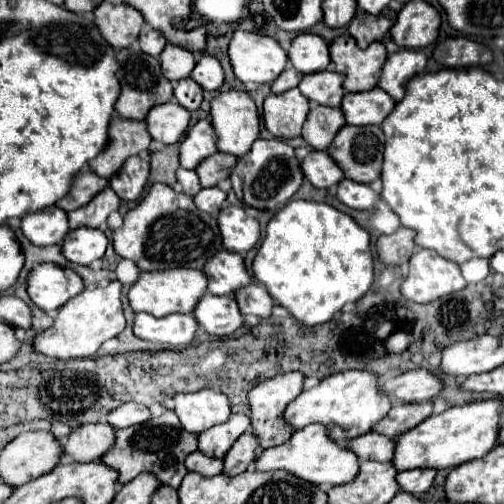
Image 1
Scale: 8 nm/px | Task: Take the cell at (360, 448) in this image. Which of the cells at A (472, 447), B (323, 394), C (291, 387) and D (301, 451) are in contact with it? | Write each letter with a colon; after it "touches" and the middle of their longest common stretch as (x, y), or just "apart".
A: touches (395, 450)
B: touches (359, 436)
C: apart
D: touches (352, 451)

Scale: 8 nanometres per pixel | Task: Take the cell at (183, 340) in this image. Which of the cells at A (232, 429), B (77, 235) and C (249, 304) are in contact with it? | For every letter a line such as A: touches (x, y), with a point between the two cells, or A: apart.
A: apart
B: apart
C: apart

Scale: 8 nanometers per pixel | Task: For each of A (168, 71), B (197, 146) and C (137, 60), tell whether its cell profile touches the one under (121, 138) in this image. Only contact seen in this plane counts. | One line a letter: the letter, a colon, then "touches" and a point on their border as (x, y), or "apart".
A: apart
B: apart
C: touches (127, 118)

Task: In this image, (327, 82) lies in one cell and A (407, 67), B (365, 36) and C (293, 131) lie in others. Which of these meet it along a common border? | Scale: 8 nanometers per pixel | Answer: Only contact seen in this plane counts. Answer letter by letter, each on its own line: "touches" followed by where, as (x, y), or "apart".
A: apart
B: apart
C: touches (303, 95)

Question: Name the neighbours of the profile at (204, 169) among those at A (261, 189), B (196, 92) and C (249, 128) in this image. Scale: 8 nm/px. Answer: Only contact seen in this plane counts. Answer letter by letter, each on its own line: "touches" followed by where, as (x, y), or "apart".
A: touches (231, 167)
B: apart
C: touches (228, 153)

